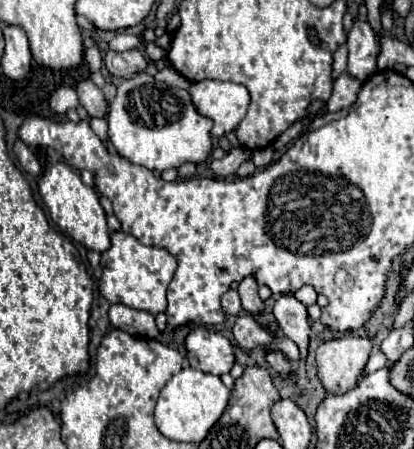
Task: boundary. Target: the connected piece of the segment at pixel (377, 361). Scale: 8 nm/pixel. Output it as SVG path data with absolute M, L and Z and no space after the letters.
M373 353L371 357L369 357L369 363L367 363L367 367L365 367L365 373L373 373L373 371L377 371L377 369L383 369L387 365L387 357L383 355L383 353Z

